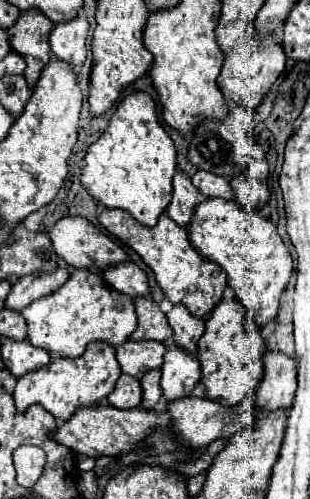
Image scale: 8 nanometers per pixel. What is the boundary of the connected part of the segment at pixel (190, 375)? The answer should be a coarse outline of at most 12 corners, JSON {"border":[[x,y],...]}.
{"border":[[166,343],[164,399],[188,397],[202,377],[200,361]]}

